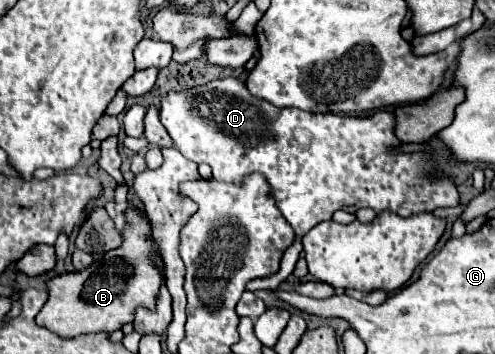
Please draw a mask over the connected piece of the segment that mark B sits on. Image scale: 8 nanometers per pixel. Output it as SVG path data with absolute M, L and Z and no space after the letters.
M133 207L125 211L125 229L123 245L107 253L101 261L95 261L93 267L59 275L49 281L49 299L37 315L37 323L49 331L59 333L61 337L75 337L81 333L97 331L115 331L125 323L133 321L137 305L147 309L155 307L155 293L163 281L159 269L151 265L151 249L157 251L157 245L151 235L151 223Z

